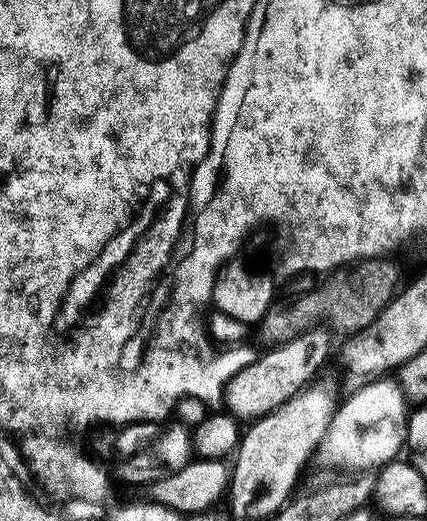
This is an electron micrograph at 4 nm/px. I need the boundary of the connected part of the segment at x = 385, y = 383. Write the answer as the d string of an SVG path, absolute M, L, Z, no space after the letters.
M373 378L361 388L353 388L350 396L334 411L333 420L323 441L323 452L341 468L373 468L398 459L407 444L410 405L400 383L393 378Z

